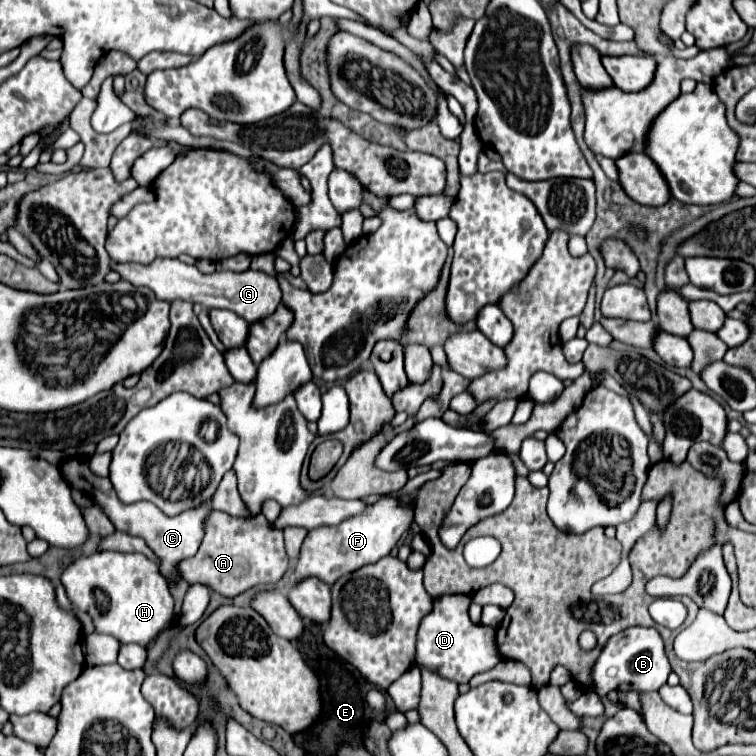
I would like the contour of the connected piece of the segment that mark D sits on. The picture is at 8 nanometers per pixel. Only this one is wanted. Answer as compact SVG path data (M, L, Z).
M462 594L434 598L432 612L424 618L418 630L416 660L422 666L436 670L440 676L454 680L458 684L468 682L474 674L490 670L500 662L500 652L496 648L496 630L490 626L474 624L468 616L468 606L472 598Z

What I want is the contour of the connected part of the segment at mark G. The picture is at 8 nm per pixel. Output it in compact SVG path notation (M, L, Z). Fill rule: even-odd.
M156 258L156 262L150 264L118 264L110 262L110 270L118 272L122 280L134 284L134 286L146 286L150 288L156 298L172 302L172 300L188 300L188 302L198 302L206 310L210 308L224 308L236 312L240 318L244 318L248 324L264 320L268 314L272 314L280 300L282 292L278 286L278 280L274 276L268 276L264 272L256 270L244 270L244 272L212 272L212 274L202 274L196 266L188 266L176 258Z

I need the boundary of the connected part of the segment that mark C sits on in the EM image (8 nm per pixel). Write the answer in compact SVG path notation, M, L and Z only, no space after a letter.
M84 456L68 458L66 462L62 462L60 472L72 488L76 488L76 490L80 490L80 492L98 500L100 508L110 516L116 530L122 530L122 532L128 532L132 536L140 536L140 538L146 540L146 544L150 546L150 550L158 558L158 570L164 578L170 578L172 582L176 582L180 578L180 572L178 572L180 560L188 558L188 556L194 556L200 542L202 542L202 524L204 524L204 518L208 516L206 504L202 504L198 508L192 508L192 510L186 510L186 512L182 512L174 518L168 518L150 502L122 504L116 498L116 492L112 490L112 484L110 484L108 478L92 478L92 474L88 474L88 460Z

